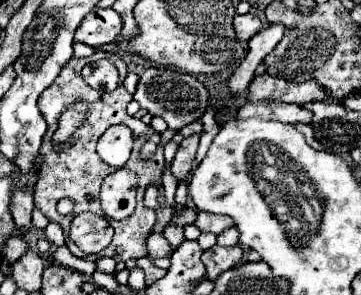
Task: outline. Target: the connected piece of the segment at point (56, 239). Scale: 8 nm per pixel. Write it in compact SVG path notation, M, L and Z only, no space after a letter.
M50 222L46 226L46 238L56 246L64 246L64 230L56 222Z

